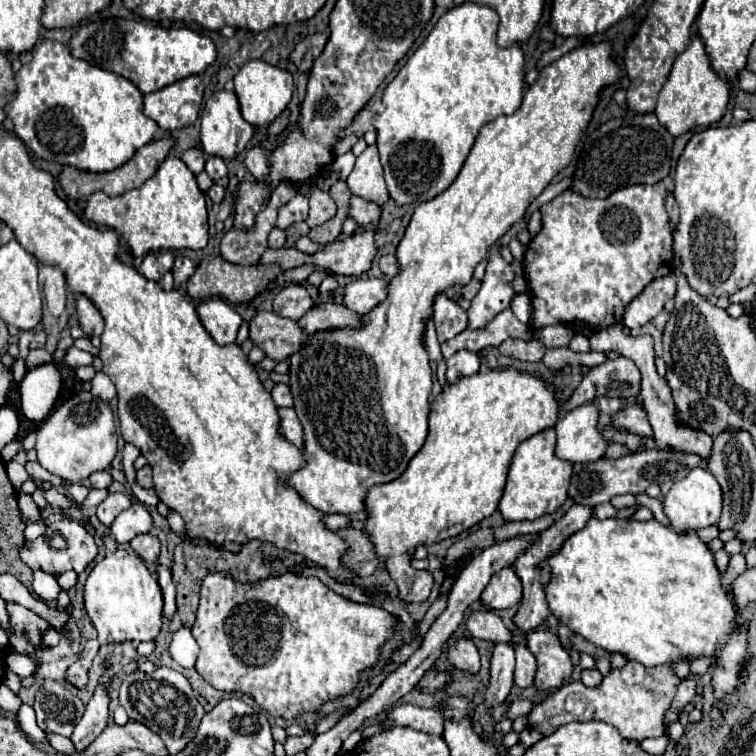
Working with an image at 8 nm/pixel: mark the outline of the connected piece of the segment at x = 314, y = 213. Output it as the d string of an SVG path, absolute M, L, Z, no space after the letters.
M314 187L312 195L310 195L310 213L306 219L308 226L314 228L326 223L328 219L332 219L336 215L336 211L338 209L336 209L334 199L326 191Z

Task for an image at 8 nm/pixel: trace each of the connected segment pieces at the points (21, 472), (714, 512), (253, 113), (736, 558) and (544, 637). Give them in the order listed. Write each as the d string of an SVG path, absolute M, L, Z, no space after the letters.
M10 461L8 465L6 465L6 469L8 469L8 477L10 477L10 481L12 481L12 485L18 489L24 481L28 481L28 473L26 473L26 469L24 469L24 465L20 465L20 463L16 463L16 461Z
M696 467L684 479L674 481L674 485L664 497L664 513L670 519L670 525L676 533L716 525L720 519L720 511L722 511L722 489L716 477L706 471L706 467Z
M248 61L246 65L242 65L242 69L234 77L234 85L242 117L252 125L270 125L276 117L280 117L282 111L288 107L294 91L294 81L290 71L268 65L264 61Z
M744 553L732 555L730 565L728 565L728 573L730 573L732 577L736 577L736 575L740 575L740 573L744 573L744 571L746 571L746 557L744 557Z
M544 625L544 629L534 629L526 633L528 649L536 657L536 675L534 687L540 691L558 689L570 681L572 675L572 657L562 645L560 637Z

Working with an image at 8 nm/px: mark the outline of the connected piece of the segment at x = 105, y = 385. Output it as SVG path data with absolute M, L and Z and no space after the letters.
M98 371L94 375L94 379L92 379L92 395L98 397L100 401L112 401L116 397L114 383L112 383L112 379L106 373Z

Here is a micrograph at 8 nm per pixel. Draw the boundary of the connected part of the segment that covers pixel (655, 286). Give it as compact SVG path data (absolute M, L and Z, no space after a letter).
M668 273L666 277L654 279L624 311L622 325L628 329L640 329L648 321L652 321L676 295L676 275Z

